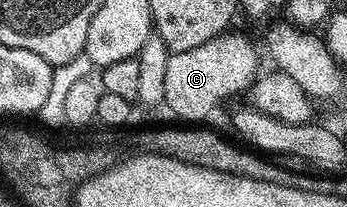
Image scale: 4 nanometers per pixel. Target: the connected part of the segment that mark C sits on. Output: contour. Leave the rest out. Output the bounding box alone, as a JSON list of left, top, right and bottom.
[164,33,260,124]

